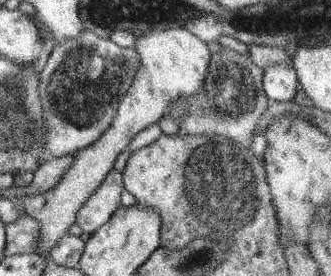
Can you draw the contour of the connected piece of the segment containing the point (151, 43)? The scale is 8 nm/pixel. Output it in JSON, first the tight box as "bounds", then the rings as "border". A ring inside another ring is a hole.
{"bounds":[20,28,212,260],"border":[[[185,28],[143,33],[137,38],[133,48],[140,55],[140,70],[136,71],[130,90],[120,100],[117,115],[109,128],[94,144],[72,155],[73,163],[53,188],[29,197],[20,197],[25,202],[26,214],[35,218],[41,226],[39,243],[32,252],[35,256],[46,260],[45,256],[51,252],[51,248],[65,234],[69,234],[69,228],[75,224],[75,216],[83,202],[87,202],[91,192],[99,188],[107,172],[113,169],[117,157],[129,149],[131,140],[138,132],[165,117],[170,110],[169,105],[177,98],[193,97],[193,94],[199,93],[200,89],[203,89],[204,81],[207,81],[212,54],[207,43]]]}

